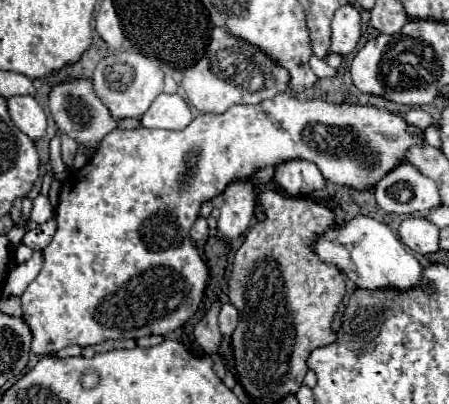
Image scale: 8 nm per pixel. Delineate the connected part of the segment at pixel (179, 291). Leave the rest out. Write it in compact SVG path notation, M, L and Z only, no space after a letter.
M281 93L273 99L267 99L259 105L235 105L231 109L227 109L223 115L199 115L195 117L185 129L181 131L167 131L167 129L117 129L113 133L109 133L101 145L97 147L95 155L91 157L91 163L87 161L85 167L71 171L69 177L63 181L61 193L59 193L59 227L57 233L53 237L53 241L43 249L43 269L37 275L37 279L25 289L25 293L21 295L21 303L23 303L23 319L29 323L31 333L33 333L33 343L31 343L31 351L35 355L49 355L49 353L57 353L69 345L97 345L103 343L107 339L139 339L145 335L167 335L175 329L179 329L185 321L189 321L203 297L205 285L207 285L207 267L205 261L201 259L195 243L191 241L191 227L199 217L199 209L205 201L211 201L215 195L219 195L231 181L235 179L249 179L253 175L253 171L257 167L265 167L265 165L279 165L279 163L287 163L291 159L305 159L311 161L319 167L319 171L323 173L323 177L331 183L337 185L345 185L351 187L355 191L369 191L373 189L389 171L393 171L395 167L399 167L399 163L405 163L407 157L407 149L415 147L415 145L423 145L425 137L423 135L411 135L407 131L409 123L393 111L387 109L379 109L373 105L349 105L349 103L327 103L323 99L299 99L291 93Z

